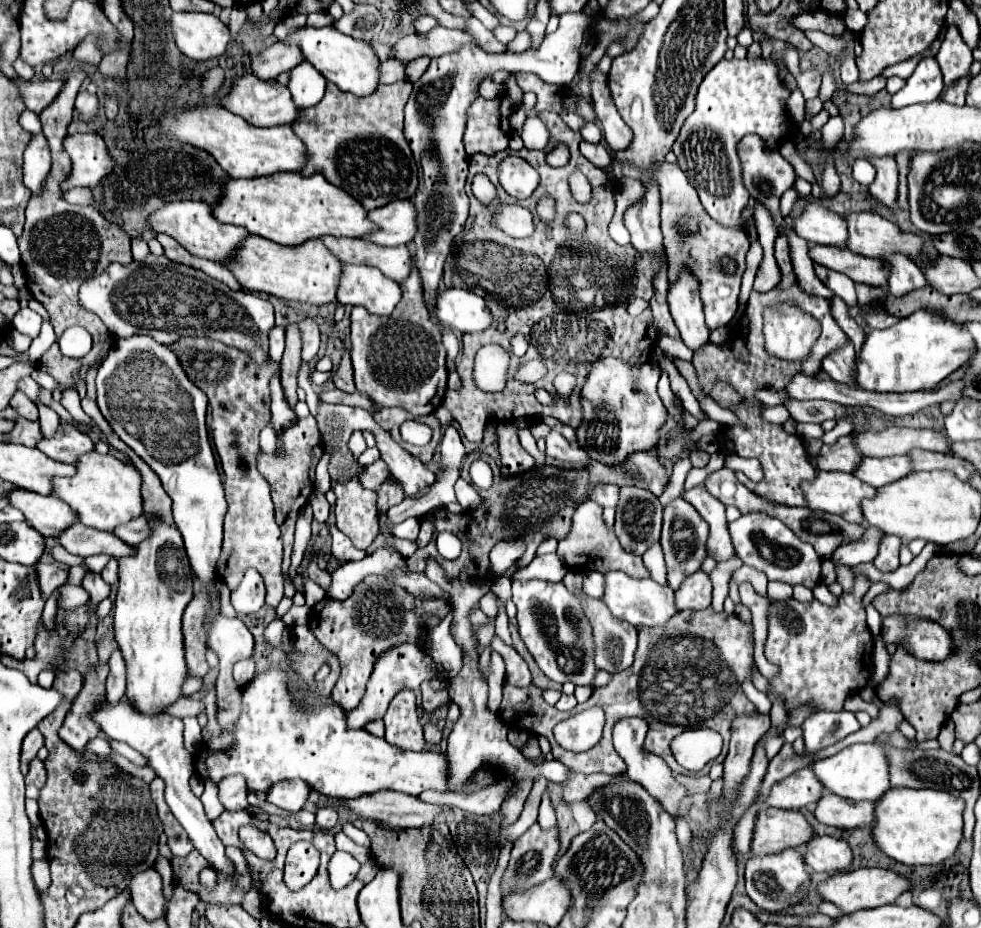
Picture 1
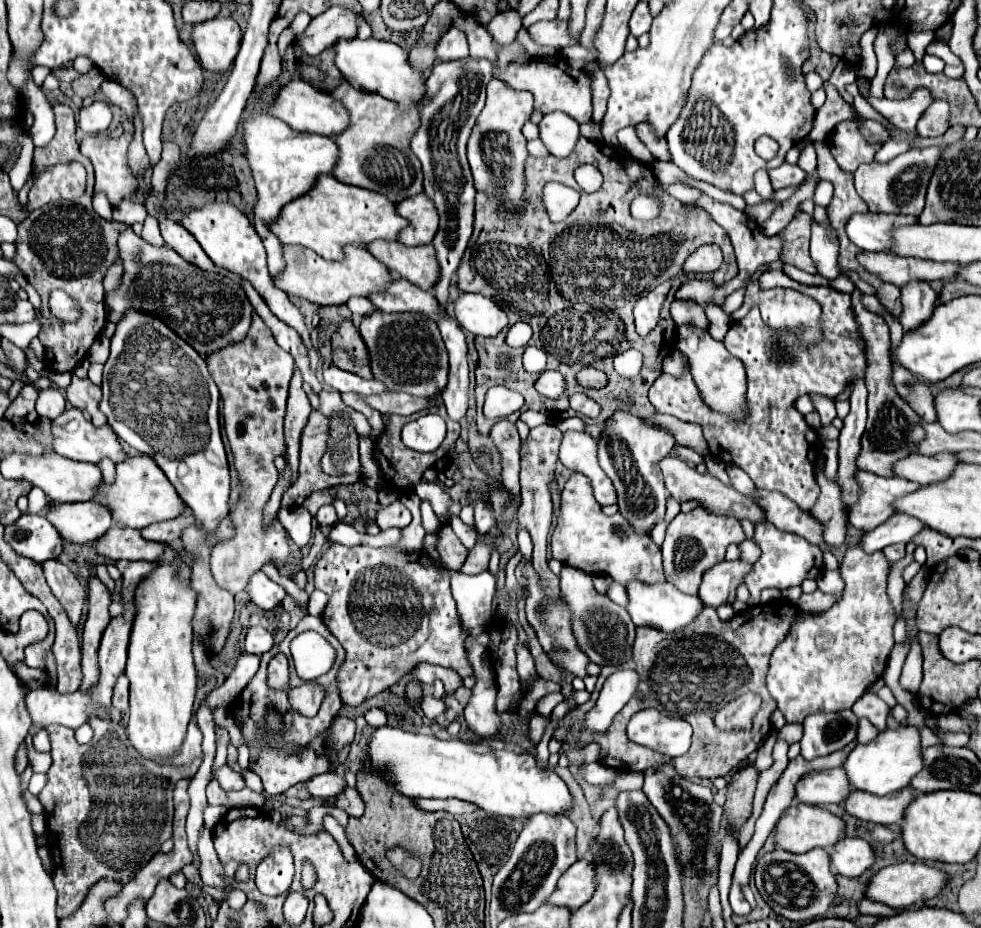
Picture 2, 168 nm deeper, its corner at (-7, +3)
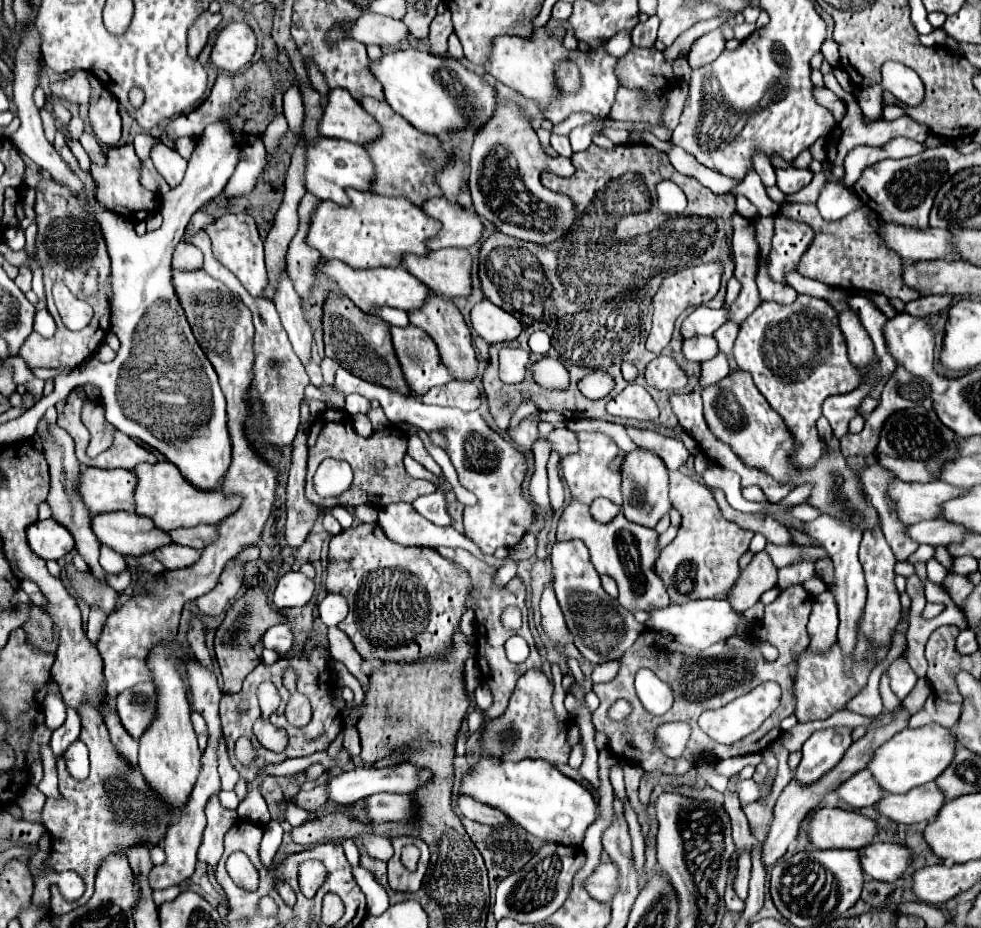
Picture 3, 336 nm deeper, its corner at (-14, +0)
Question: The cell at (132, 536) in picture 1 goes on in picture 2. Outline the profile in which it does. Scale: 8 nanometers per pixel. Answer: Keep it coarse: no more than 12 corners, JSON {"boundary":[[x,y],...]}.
{"boundary":[[192,516],[156,522],[142,528],[142,536],[154,542],[174,544]]}

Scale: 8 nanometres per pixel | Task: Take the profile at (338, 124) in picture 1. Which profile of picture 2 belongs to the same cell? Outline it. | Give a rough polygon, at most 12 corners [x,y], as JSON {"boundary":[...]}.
{"boundary":[[342,82],[334,178],[392,202],[422,192],[418,110]]}

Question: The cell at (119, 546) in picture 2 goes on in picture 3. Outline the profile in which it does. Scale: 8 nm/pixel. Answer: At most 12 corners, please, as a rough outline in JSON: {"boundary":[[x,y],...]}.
{"boundary":[[165,545],[153,557],[165,569],[189,567],[199,551],[183,545]]}

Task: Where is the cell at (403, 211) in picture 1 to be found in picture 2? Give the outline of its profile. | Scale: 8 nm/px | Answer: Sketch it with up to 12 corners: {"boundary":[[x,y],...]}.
{"boundary":[[426,194],[400,202],[410,226],[400,232],[408,246],[430,244],[440,224]]}

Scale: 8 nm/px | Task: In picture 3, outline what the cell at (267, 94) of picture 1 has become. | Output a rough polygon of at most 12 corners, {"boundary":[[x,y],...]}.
{"boundary":[[331,89],[323,137],[365,145],[381,129],[345,89]]}

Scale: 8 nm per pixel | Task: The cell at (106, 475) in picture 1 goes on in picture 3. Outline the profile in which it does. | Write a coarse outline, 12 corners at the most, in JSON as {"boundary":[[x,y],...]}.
{"boundary":[[169,461],[141,463],[137,515],[163,531],[217,525],[239,497],[199,491]]}

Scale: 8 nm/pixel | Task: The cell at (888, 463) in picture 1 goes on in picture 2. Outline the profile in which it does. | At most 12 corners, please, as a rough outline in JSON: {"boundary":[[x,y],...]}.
{"boundary":[[954,452],[912,454],[896,462],[898,478],[922,486],[948,480],[960,460]]}

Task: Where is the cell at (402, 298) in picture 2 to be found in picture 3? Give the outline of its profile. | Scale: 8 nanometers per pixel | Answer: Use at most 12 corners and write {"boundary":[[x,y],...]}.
{"boundary":[[435,293],[409,321],[433,337],[455,379],[471,381],[477,359],[463,315]]}

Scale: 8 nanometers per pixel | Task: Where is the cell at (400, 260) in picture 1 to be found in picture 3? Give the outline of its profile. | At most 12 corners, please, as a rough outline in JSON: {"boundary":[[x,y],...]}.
{"boundary":[[467,249],[403,255],[401,265],[445,299],[471,291]]}

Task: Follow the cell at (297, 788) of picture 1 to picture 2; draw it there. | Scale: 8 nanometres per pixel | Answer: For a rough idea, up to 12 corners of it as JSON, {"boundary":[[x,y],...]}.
{"boundary":[[338,772],[318,774],[306,782],[308,796],[336,798],[346,780]]}

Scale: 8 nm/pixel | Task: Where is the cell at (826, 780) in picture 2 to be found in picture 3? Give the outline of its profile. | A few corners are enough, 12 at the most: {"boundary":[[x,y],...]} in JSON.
{"boundary":[[867,769],[835,789],[855,809],[871,807],[883,795]]}

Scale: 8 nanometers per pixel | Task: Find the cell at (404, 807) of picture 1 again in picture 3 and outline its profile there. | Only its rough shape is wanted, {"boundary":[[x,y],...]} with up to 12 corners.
{"boundary":[[459,797],[459,811],[477,823],[501,825],[509,819],[489,805]]}

